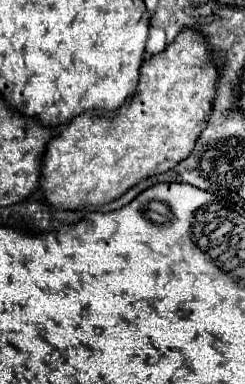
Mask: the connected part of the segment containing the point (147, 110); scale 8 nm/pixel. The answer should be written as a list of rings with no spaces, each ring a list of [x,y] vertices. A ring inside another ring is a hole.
[[[184,29],[172,45],[144,61],[134,95],[116,113],[84,113],[56,133],[42,157],[44,201],[66,211],[106,205],[140,181],[186,159],[212,111],[218,73],[210,55],[204,37]]]

